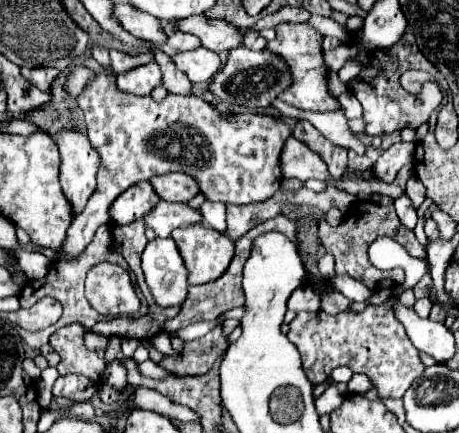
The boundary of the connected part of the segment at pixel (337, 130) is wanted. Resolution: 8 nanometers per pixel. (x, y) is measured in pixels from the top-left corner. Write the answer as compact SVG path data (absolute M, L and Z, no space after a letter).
M279 98L275 102L271 102L271 108L275 108L281 116L289 116L289 118L295 118L295 120L309 120L333 144L341 144L345 148L355 150L357 154L365 154L365 146L351 132L351 128L347 126L347 118L341 110L323 112L323 114L321 112L307 112L307 110L299 110L291 104L285 104Z

